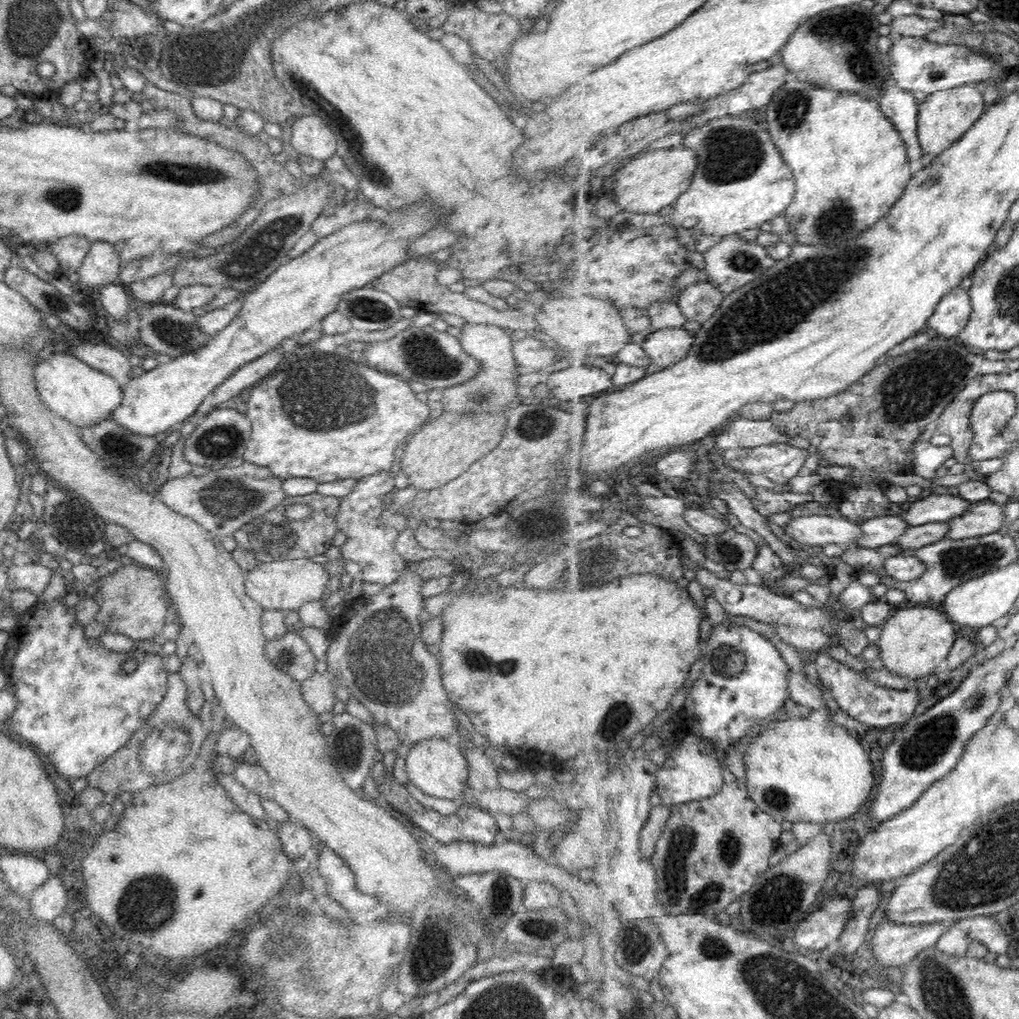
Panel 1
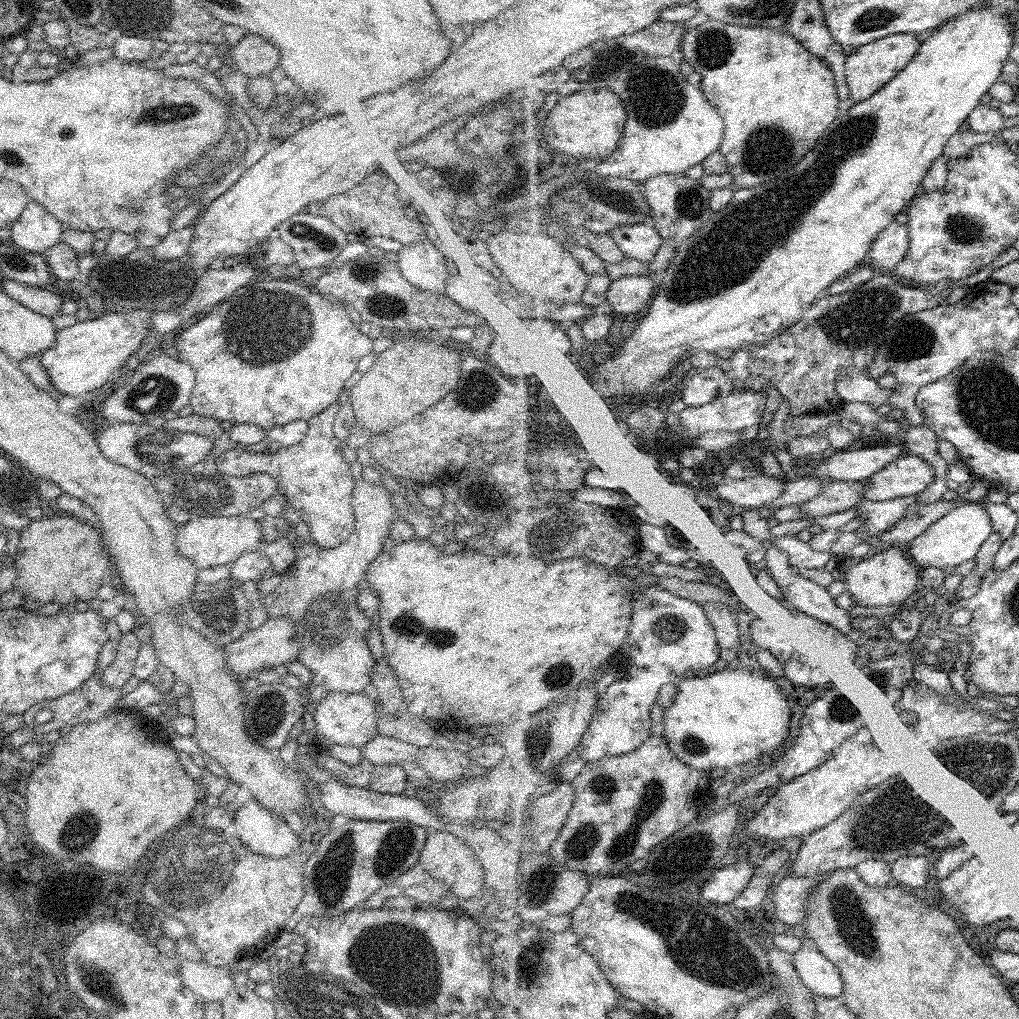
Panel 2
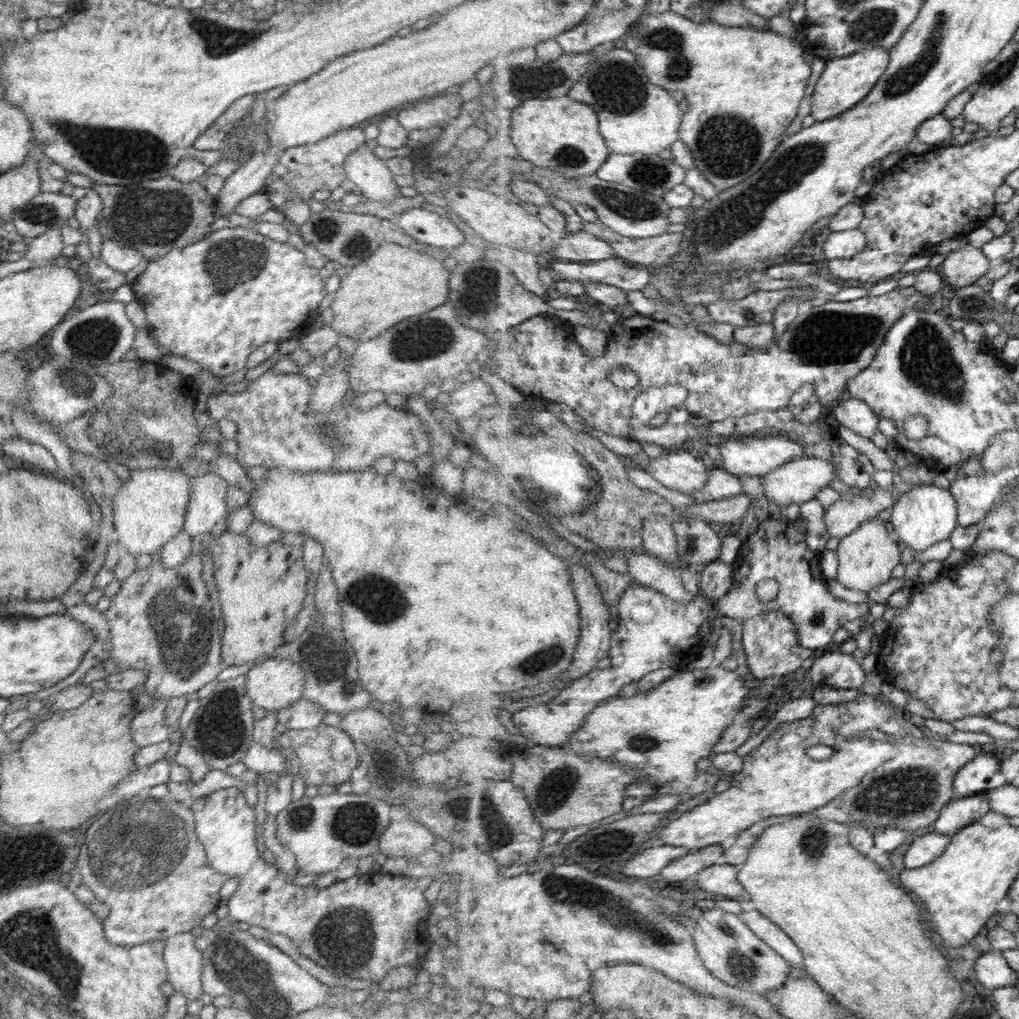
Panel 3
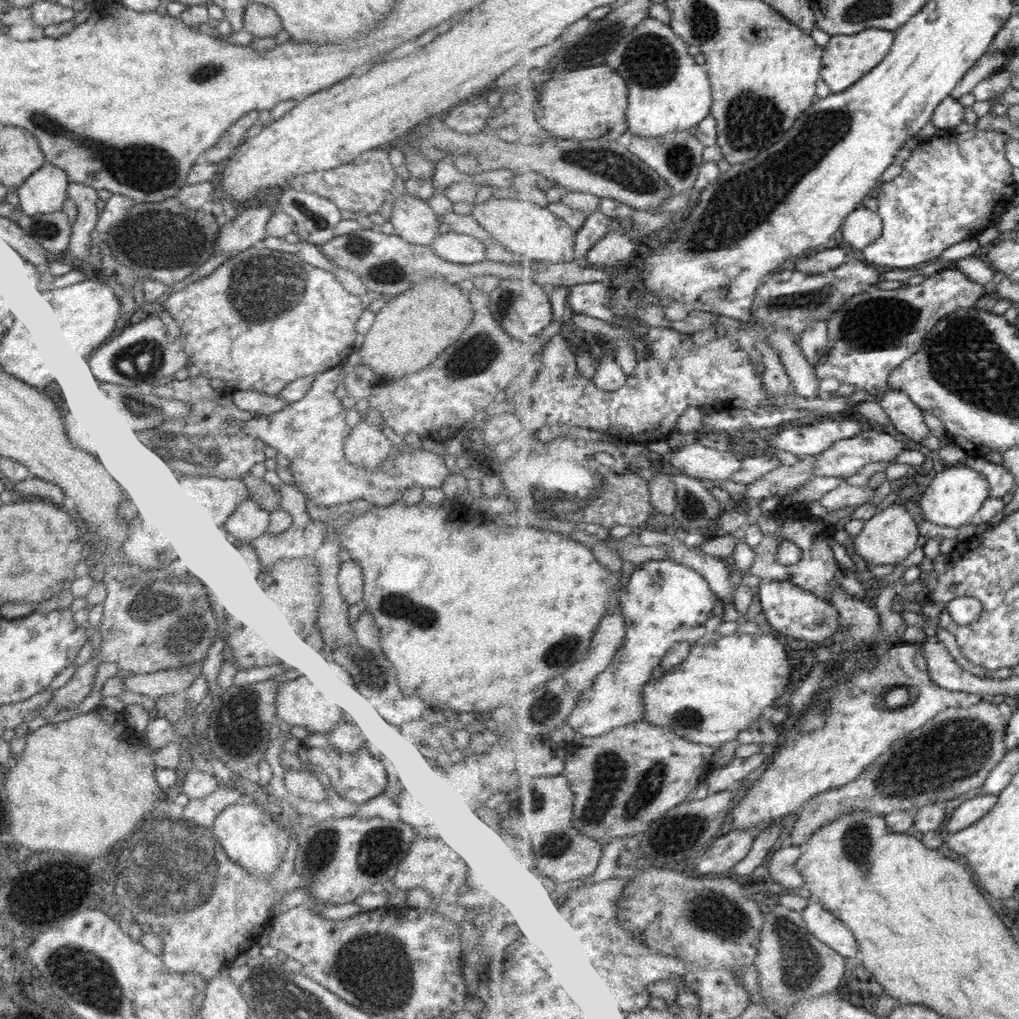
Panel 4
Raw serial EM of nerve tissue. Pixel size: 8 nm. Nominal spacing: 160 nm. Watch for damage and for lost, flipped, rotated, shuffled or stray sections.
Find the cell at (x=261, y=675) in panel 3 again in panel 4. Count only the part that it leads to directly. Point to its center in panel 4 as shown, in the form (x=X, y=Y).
(x=311, y=702)

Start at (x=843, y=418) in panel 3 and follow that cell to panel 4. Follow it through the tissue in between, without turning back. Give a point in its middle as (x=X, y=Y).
(x=908, y=420)

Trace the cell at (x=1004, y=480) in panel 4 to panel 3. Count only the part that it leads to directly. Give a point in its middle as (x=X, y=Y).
(x=974, y=496)

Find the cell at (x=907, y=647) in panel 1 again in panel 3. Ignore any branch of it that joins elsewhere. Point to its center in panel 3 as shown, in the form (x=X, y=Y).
(x=870, y=558)

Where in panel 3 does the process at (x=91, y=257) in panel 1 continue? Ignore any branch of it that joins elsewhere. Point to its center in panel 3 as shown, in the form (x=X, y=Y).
(x=14, y=189)

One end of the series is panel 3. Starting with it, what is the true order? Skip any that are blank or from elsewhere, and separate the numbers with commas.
3, 4, 2, 1

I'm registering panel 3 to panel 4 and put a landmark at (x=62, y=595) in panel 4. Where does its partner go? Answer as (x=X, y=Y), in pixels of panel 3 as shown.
(x=82, y=587)

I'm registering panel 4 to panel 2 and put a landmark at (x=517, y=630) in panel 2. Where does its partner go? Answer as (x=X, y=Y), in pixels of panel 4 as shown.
(x=513, y=610)

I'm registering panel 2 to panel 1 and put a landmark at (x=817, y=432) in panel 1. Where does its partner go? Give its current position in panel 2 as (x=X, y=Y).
(x=775, y=383)

